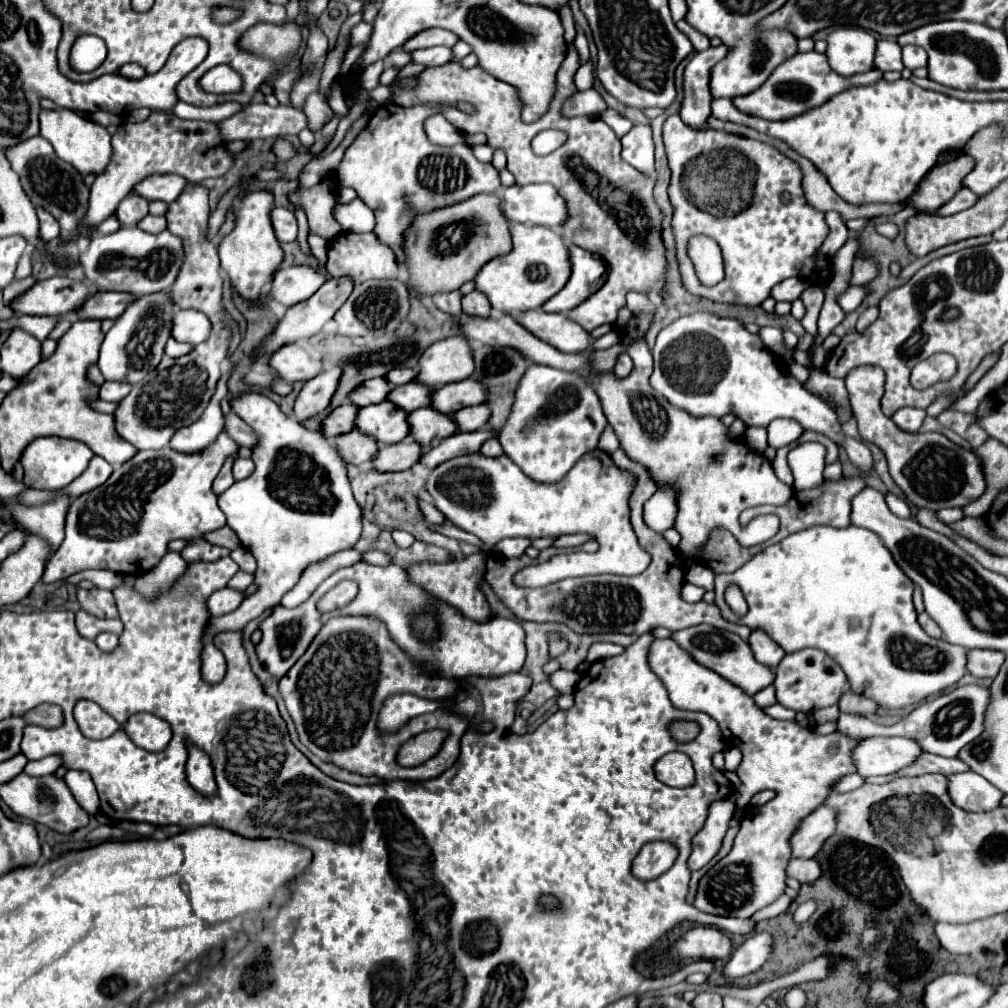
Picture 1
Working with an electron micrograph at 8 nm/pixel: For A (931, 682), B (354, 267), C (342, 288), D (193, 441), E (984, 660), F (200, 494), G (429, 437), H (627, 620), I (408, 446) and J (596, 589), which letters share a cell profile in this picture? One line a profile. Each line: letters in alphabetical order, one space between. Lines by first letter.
A
B
C
D
E
F
G
H J
I

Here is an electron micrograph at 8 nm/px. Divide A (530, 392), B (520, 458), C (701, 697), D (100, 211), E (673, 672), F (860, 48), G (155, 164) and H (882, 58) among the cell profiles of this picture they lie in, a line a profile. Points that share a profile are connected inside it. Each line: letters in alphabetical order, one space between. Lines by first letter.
A B
C E
D G
F
H

